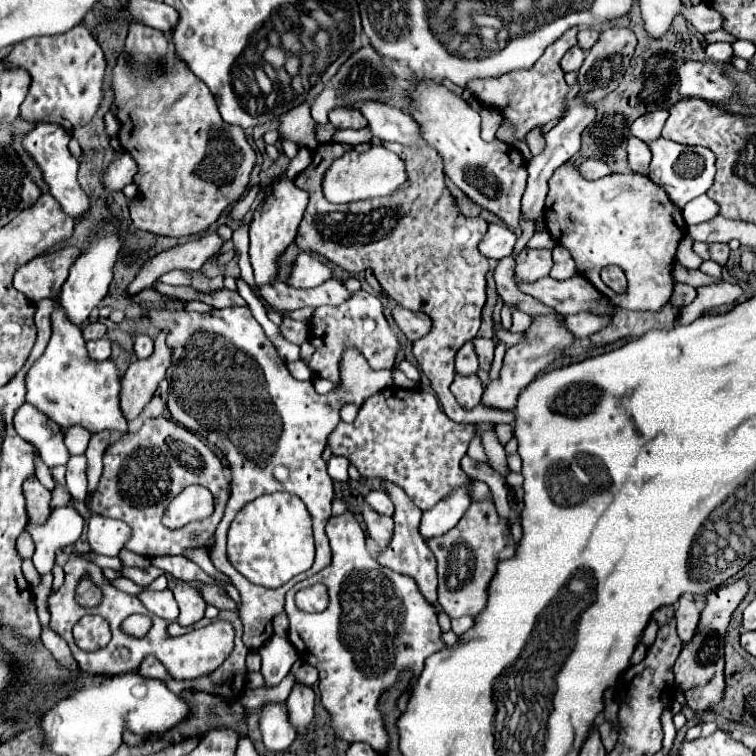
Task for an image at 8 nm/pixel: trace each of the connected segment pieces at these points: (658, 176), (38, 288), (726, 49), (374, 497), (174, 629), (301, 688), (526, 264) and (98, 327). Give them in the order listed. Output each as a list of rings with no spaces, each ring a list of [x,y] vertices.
[[[655,139],[649,143],[649,149],[653,153],[651,165],[649,165],[649,177],[657,181],[671,197],[671,201],[677,207],[685,207],[691,199],[707,193],[707,189],[713,185],[715,177],[715,155],[707,147],[687,147],[669,139]]]
[[[63,247],[27,261],[17,269],[13,287],[33,303],[47,297],[55,299],[61,293],[61,285],[67,281],[71,263],[80,253],[77,247]]]
[[[716,42],[707,45],[705,47],[705,53],[707,53],[707,59],[718,62],[729,62],[733,57],[733,49],[730,43]]]
[[[371,491],[365,495],[365,503],[379,515],[393,515],[393,503],[385,491]]]
[[[201,619],[199,622],[195,623],[194,625],[188,626],[188,627],[182,627],[178,624],[177,621],[175,621],[171,623],[169,627],[167,627],[167,633],[169,633],[171,637],[179,637],[181,633],[188,633],[200,627],[204,627],[205,625],[206,625],[205,619]]]
[[[295,685],[285,701],[289,711],[289,721],[299,735],[307,735],[309,725],[313,723],[313,701],[315,693],[311,687],[305,685]]]
[[[525,247],[517,257],[515,257],[515,279],[523,283],[533,283],[541,277],[549,275],[549,269],[553,267],[551,251],[549,249],[529,249]]]
[[[97,321],[97,323],[89,323],[89,325],[83,329],[83,337],[85,337],[85,341],[101,339],[101,337],[105,335],[105,331],[107,331],[107,327],[105,327],[101,321]]]

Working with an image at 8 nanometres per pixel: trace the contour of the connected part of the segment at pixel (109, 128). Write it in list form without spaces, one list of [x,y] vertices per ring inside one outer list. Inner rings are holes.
[[[107,111],[103,119],[105,119],[105,131],[107,131],[107,135],[109,135],[109,137],[115,137],[115,135],[119,133],[119,129],[121,129],[119,119],[117,119],[111,111]]]

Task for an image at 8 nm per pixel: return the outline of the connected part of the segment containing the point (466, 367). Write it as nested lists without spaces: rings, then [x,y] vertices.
[[[467,341],[467,343],[457,351],[455,369],[457,369],[457,373],[461,373],[461,375],[469,375],[469,373],[475,373],[475,371],[479,369],[473,341]]]

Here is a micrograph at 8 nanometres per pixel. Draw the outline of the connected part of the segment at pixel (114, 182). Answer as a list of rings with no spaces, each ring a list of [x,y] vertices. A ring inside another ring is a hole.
[[[123,153],[123,157],[119,157],[117,161],[113,161],[109,165],[109,169],[103,175],[103,183],[107,189],[119,191],[133,181],[135,173],[137,173],[137,165],[135,165],[133,157],[129,157],[129,153]]]

